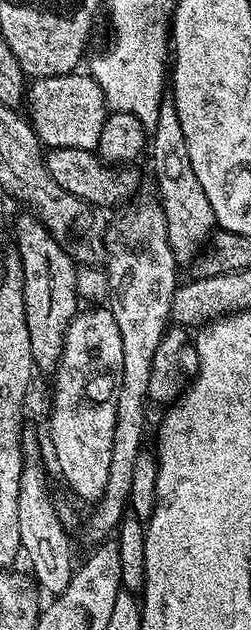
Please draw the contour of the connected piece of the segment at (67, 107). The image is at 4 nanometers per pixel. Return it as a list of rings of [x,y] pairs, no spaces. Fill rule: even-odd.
[[[75,70],[63,76],[43,76],[35,79],[28,88],[28,119],[38,140],[47,149],[97,149],[100,134],[108,115],[105,94],[92,75],[81,76]]]

